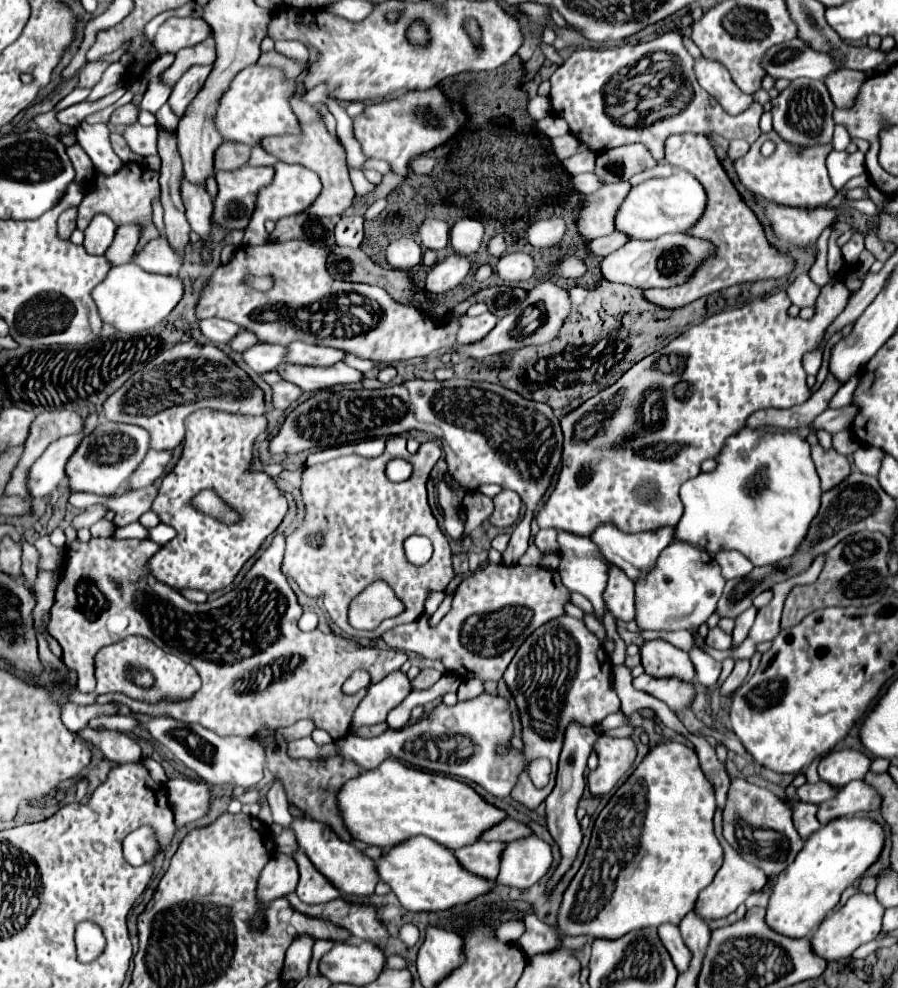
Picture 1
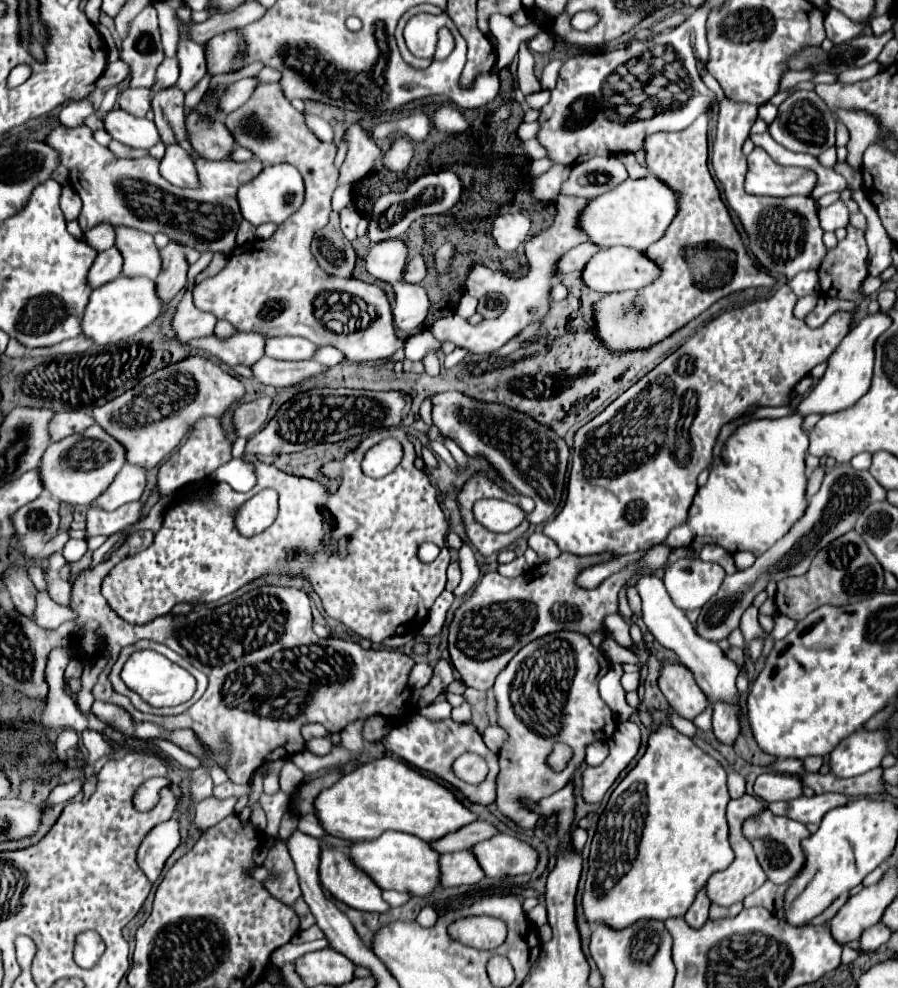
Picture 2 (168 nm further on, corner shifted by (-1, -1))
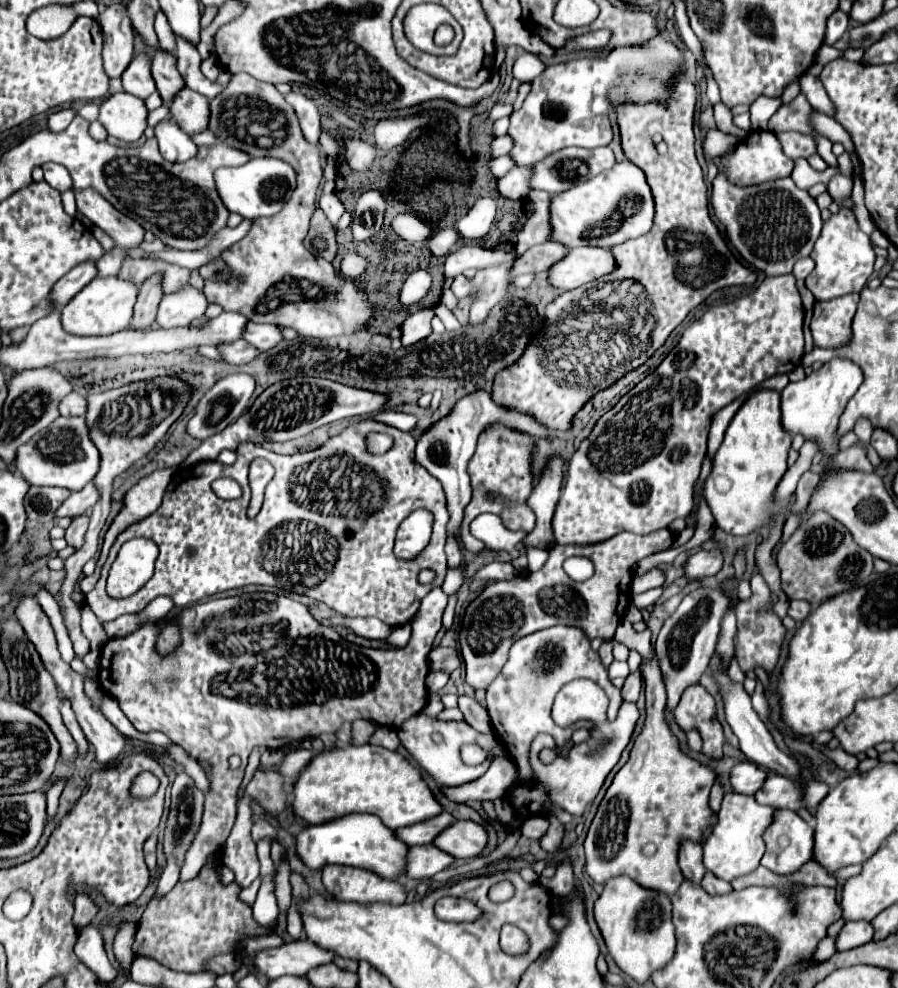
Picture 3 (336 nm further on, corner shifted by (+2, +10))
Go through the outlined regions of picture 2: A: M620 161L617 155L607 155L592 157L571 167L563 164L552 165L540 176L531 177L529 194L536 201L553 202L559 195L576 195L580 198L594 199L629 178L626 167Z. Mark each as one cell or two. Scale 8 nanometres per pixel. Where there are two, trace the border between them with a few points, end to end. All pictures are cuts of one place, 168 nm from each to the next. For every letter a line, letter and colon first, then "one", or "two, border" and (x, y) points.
A: two, border (570, 167), (567, 177), (559, 187), (559, 194)

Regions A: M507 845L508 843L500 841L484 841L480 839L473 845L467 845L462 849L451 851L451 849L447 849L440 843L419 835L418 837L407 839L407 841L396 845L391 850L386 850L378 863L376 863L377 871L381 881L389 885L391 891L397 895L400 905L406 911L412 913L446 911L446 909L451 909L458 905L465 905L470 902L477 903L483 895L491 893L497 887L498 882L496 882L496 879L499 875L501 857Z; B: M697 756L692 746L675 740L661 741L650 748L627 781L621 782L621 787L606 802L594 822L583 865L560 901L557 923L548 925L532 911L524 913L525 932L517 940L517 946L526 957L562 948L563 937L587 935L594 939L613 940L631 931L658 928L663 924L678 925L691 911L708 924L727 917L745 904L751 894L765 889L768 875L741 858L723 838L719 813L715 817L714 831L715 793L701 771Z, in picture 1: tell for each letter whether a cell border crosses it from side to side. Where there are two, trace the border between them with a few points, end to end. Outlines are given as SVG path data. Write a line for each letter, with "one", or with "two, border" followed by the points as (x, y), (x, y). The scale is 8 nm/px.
A: two, border (454, 851), (453, 855), (455, 858), (468, 871), (475, 875), (495, 880)
B: two, border (714, 831), (722, 848), (722, 861), (712, 880), (696, 896), (693, 905), (694, 910)

